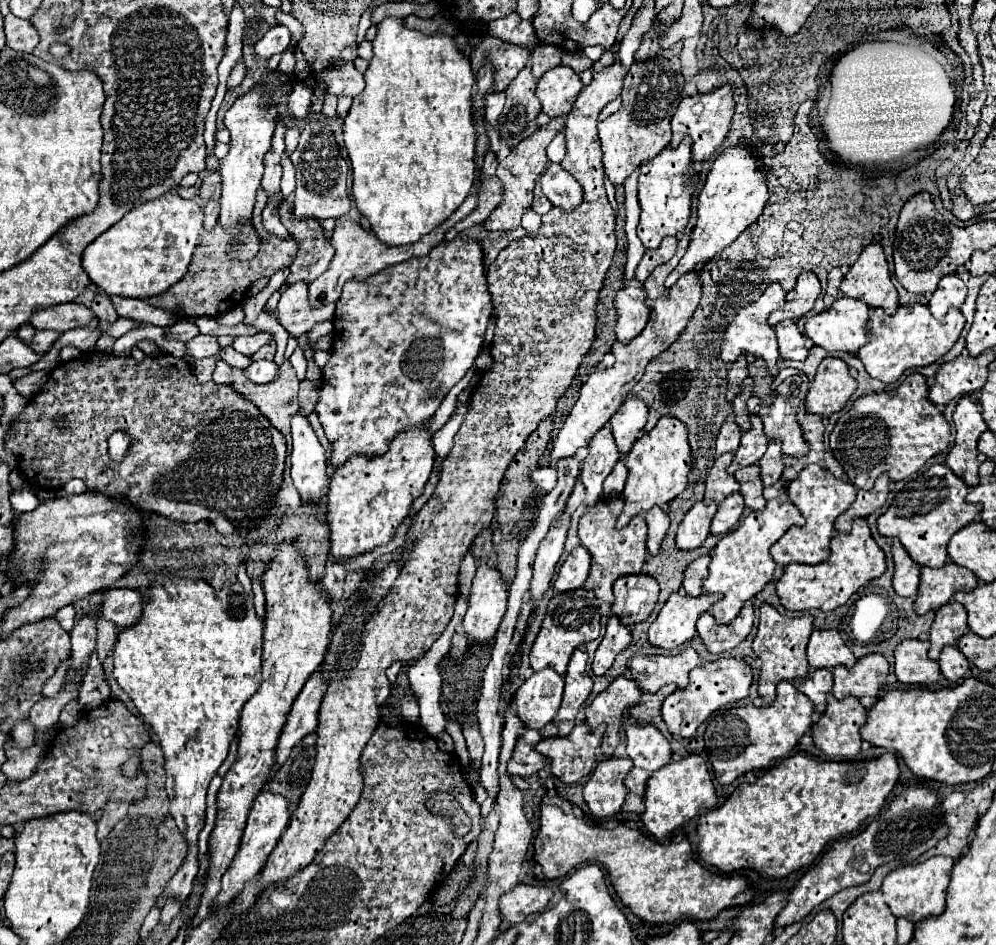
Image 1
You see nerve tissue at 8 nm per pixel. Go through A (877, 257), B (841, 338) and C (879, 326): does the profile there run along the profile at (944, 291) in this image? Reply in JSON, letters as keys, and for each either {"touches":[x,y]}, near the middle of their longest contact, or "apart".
{"A":"apart","B":"apart","C":{"touches":[941,317]}}

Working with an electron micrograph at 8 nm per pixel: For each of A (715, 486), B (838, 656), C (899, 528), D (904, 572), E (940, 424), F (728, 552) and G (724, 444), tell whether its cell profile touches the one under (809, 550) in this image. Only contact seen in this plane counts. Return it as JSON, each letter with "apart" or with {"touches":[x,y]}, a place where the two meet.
{"A":"apart","B":"apart","C":"apart","D":"apart","E":{"touches":[850,482]},"F":{"touches":[788,528]},"G":"apart"}

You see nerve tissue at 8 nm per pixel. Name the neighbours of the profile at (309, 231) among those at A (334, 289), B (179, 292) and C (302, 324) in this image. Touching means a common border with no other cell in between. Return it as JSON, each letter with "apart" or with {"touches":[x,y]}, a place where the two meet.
{"A":{"touches":[328,264]},"B":{"touches":[297,251]},"C":{"touches":[297,282]}}

